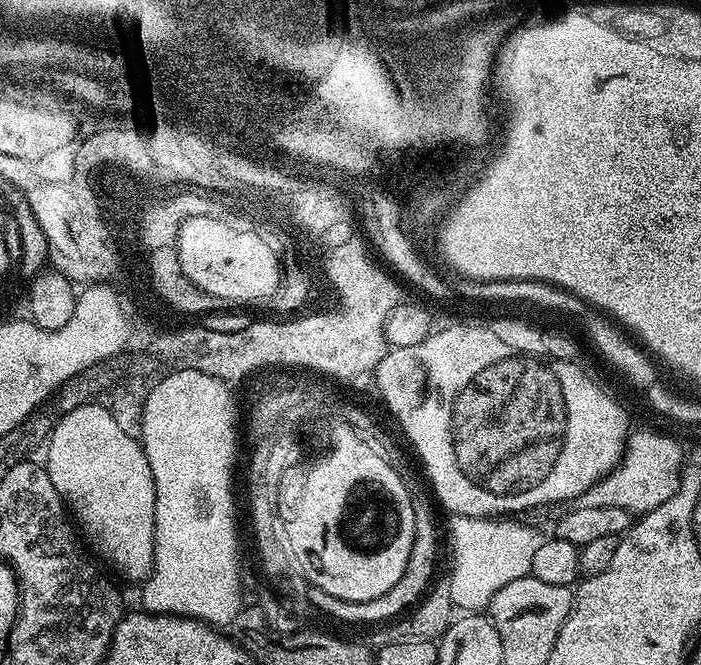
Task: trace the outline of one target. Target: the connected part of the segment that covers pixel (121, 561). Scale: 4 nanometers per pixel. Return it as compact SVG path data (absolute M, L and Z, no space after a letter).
M80 408L64 424L53 423L47 448L50 482L54 482L54 490L66 502L90 548L92 543L91 551L109 560L126 579L147 580L154 562L156 487L140 448L100 408Z

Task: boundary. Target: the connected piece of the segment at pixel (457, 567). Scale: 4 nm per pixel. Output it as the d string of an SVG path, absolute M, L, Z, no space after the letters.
M452 516L448 528L452 531L452 570L450 570L450 598L457 609L476 614L487 609L494 594L510 582L529 575L534 554L542 546L545 537L536 528L523 524L520 518L489 518L487 516Z

